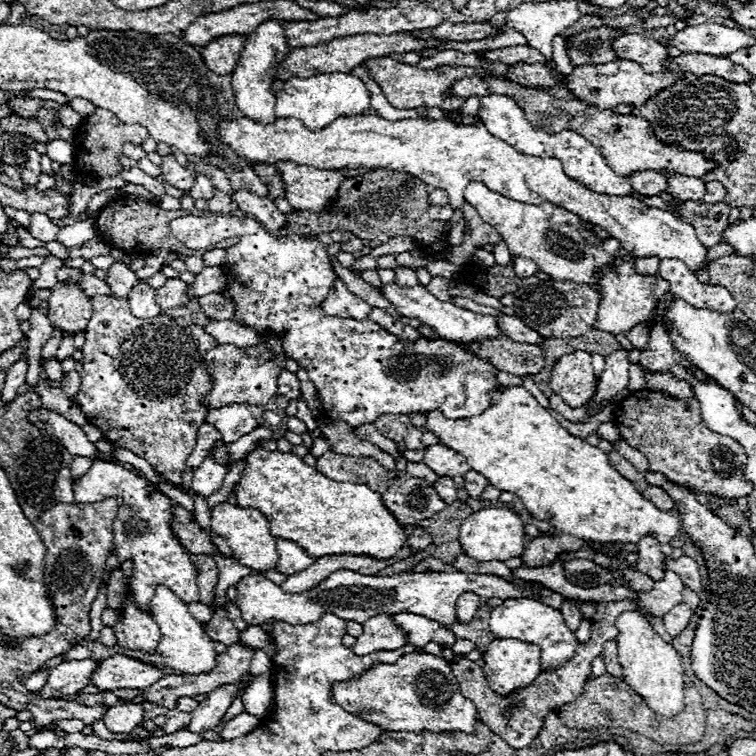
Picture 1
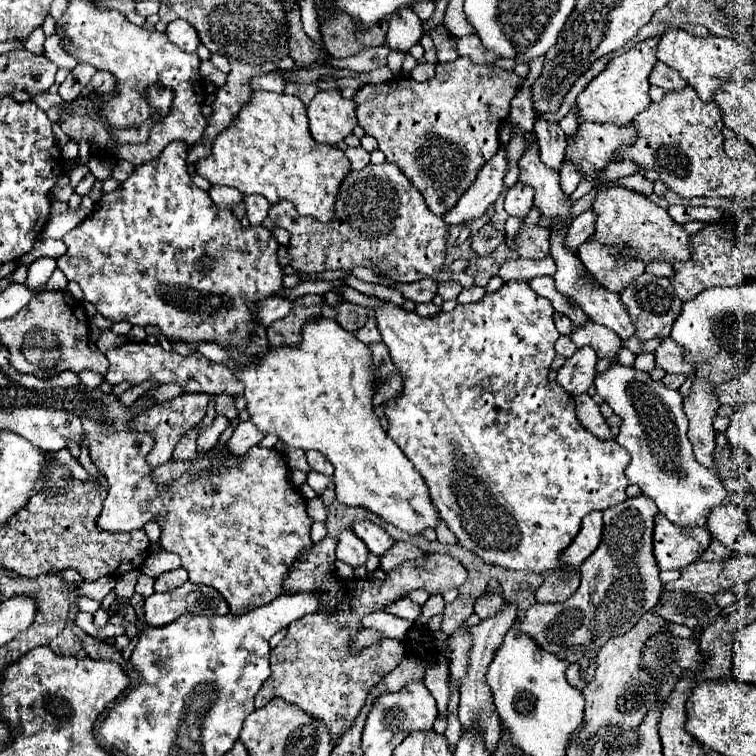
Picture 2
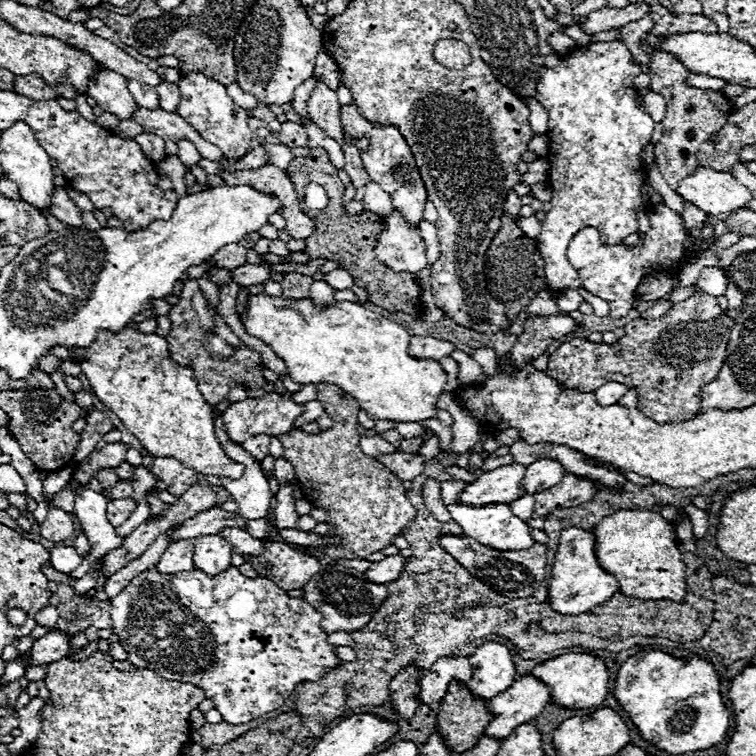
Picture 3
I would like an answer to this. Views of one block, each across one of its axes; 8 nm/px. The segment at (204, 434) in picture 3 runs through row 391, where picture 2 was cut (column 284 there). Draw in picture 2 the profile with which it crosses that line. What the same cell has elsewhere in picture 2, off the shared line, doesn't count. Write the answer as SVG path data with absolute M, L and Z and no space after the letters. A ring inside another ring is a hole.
M254 90L250 102L240 108L234 122L220 132L220 136L212 142L212 154L208 158L198 160L196 172L206 178L210 184L224 184L240 190L242 194L262 194L270 204L278 200L290 200L300 214L314 216L316 220L330 220L334 214L336 192L344 176L350 172L348 158L342 150L328 144L318 144L312 140L308 130L306 106L302 108L302 100L290 94Z

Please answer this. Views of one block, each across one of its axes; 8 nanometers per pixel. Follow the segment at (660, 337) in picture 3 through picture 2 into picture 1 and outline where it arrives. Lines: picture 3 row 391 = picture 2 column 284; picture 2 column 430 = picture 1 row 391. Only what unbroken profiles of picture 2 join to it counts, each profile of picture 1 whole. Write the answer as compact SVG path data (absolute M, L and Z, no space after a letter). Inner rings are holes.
M588 352L564 354L550 374L550 388L554 394L562 396L568 406L584 406L592 394L592 356Z

